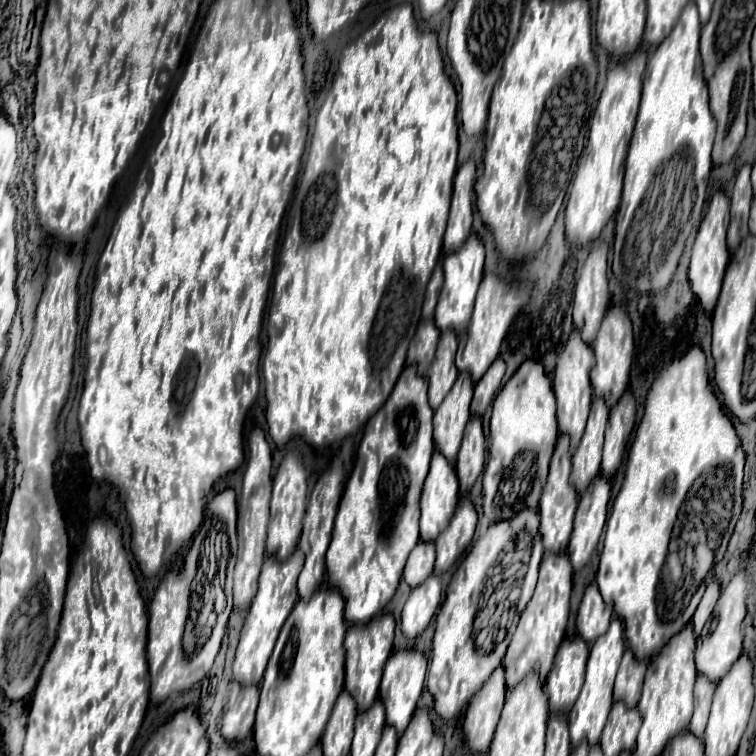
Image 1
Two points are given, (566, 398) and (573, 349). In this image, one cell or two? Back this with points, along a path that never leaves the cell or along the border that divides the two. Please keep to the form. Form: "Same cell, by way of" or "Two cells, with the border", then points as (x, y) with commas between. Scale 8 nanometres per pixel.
Same cell, by way of (572, 397)

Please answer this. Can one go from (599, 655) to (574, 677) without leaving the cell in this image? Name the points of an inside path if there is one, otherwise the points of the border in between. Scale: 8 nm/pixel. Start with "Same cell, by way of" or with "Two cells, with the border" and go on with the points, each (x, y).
Two cells, with the border (567, 713), (576, 703), (584, 685), (589, 644)

